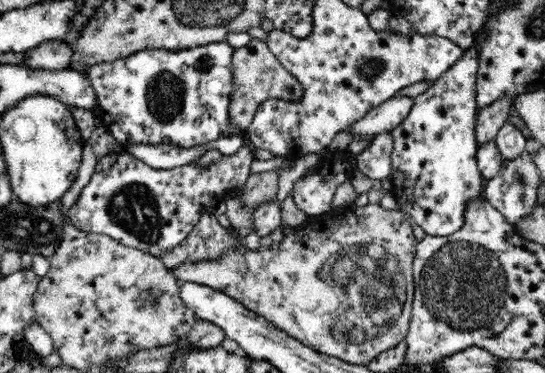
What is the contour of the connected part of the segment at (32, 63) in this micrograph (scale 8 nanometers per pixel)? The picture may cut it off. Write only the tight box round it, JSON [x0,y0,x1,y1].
[23,39,75,70]

